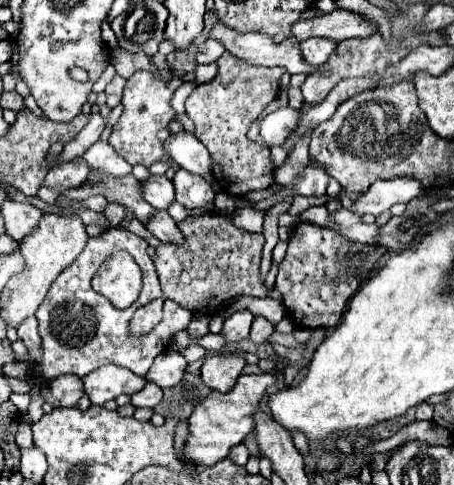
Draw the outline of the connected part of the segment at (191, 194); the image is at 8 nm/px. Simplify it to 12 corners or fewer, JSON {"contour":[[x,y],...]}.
{"contour":[[178,169],[172,183],[186,209],[214,201],[210,183]]}

